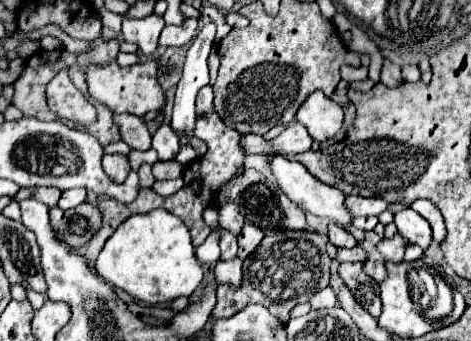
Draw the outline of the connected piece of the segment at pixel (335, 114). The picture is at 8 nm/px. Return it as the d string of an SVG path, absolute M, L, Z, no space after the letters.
M321 91L309 95L297 111L297 121L303 123L317 143L333 139L343 127L343 109Z

